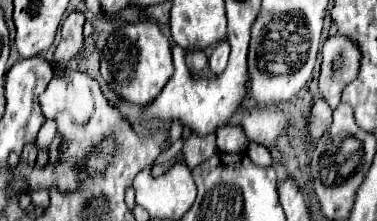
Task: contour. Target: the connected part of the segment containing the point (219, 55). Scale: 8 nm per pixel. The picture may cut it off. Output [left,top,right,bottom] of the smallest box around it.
[210,40,230,74]

